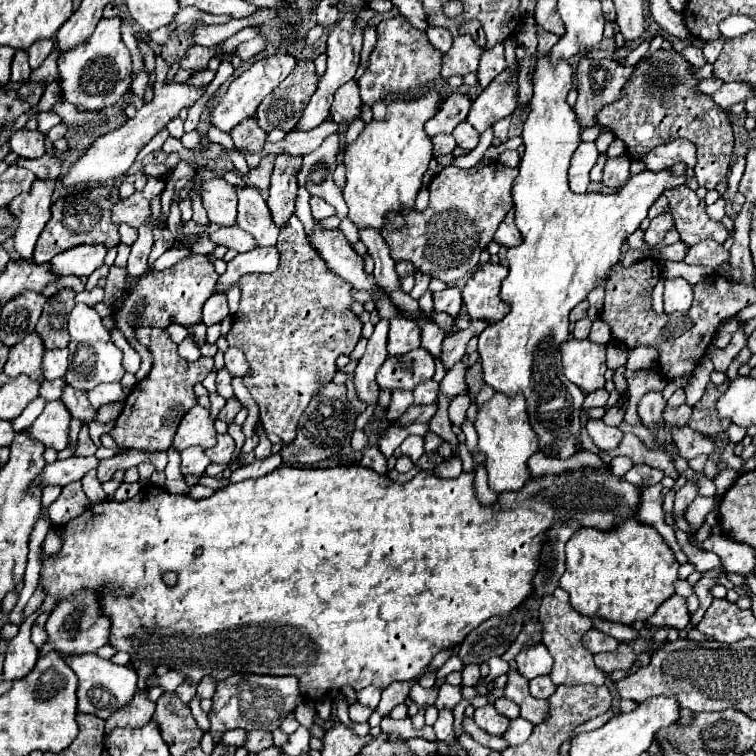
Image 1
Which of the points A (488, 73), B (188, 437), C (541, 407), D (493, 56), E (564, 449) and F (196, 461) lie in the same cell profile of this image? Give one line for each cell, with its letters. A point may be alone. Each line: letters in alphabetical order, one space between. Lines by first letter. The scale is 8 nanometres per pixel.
A D
B
C E
F

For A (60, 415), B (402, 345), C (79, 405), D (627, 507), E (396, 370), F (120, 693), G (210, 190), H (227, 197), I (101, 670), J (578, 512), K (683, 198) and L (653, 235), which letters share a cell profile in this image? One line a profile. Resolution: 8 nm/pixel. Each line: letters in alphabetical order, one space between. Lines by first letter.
A
B
C
D J
E
F I
G H
K
L

